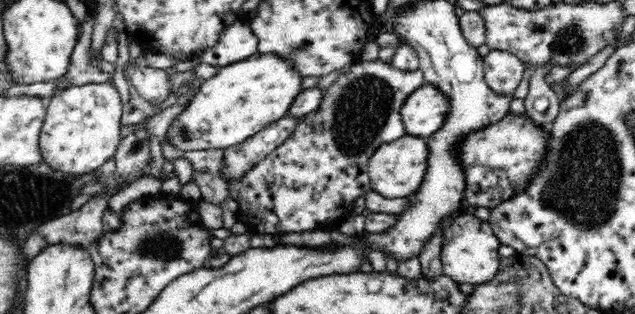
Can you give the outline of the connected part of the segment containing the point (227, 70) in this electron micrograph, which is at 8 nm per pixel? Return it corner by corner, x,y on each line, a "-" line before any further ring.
256,52
244,61
218,66
216,74
203,81
187,108
170,122
166,141
182,151
238,145
270,123
288,116
290,105
303,90
302,78
294,62
272,53

